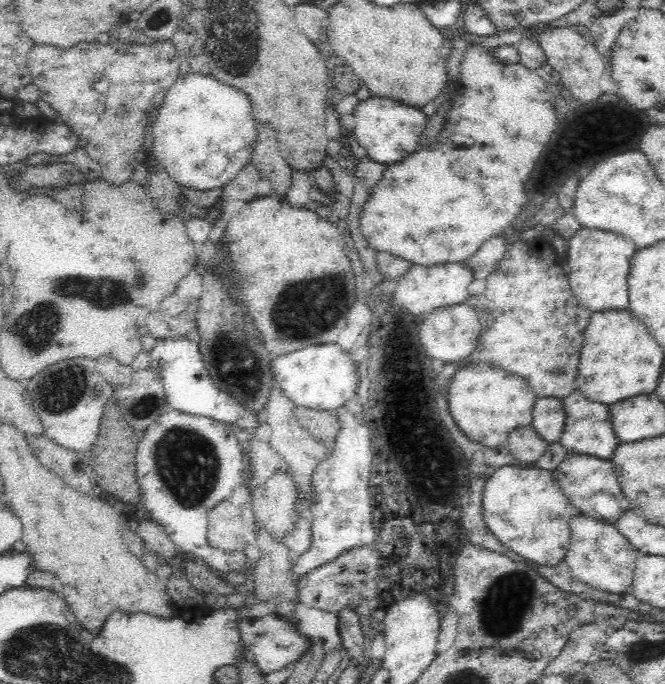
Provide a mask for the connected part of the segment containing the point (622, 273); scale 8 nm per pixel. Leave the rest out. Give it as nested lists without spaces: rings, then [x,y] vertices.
[[[580,229],[567,242],[568,245],[568,266],[570,266],[570,286],[572,292],[592,310],[592,312],[602,312],[602,310],[623,311],[629,309],[629,284],[627,283],[630,274],[630,260],[636,252],[636,246],[632,240],[624,238],[622,235],[612,234],[612,232],[598,232],[598,230]]]

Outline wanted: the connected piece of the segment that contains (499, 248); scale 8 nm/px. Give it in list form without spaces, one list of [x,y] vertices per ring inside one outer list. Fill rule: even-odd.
[[[503,234],[493,236],[483,242],[480,248],[464,263],[474,273],[474,278],[486,279],[487,276],[494,276],[496,265],[502,260],[508,246]]]

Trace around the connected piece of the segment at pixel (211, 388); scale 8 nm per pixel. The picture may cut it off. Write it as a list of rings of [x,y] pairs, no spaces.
[[[186,336],[176,339],[157,339],[156,345],[149,354],[152,368],[162,377],[166,401],[171,410],[192,416],[208,417],[231,428],[240,427],[244,431],[256,431],[264,424],[264,411],[254,412],[251,408],[247,408],[247,405],[236,402],[232,396],[228,396],[226,392],[212,384],[210,375],[204,367],[196,338]]]

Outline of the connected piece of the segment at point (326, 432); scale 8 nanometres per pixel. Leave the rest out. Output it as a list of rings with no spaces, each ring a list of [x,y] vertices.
[[[300,406],[295,407],[293,415],[314,436],[314,440],[320,441],[324,445],[324,449],[326,449],[324,458],[328,460],[328,457],[332,454],[339,431],[337,412],[334,410],[317,411]]]

